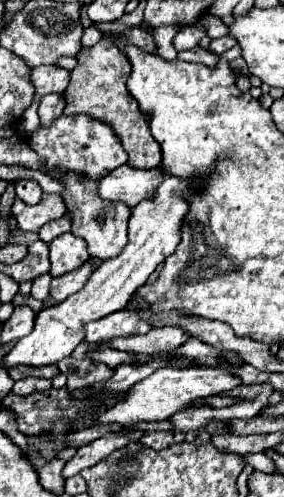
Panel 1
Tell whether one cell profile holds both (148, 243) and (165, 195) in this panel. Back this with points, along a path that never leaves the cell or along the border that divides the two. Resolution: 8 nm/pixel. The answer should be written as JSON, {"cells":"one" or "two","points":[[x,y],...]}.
{"cells":"one","points":[[154,240]]}

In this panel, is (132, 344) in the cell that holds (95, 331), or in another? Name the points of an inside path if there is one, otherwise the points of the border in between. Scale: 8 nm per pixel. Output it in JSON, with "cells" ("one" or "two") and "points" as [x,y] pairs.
{"cells":"two","points":[[97,345],[98,342],[110,338],[126,337],[138,334],[142,335],[146,332],[149,332],[151,328]]}

